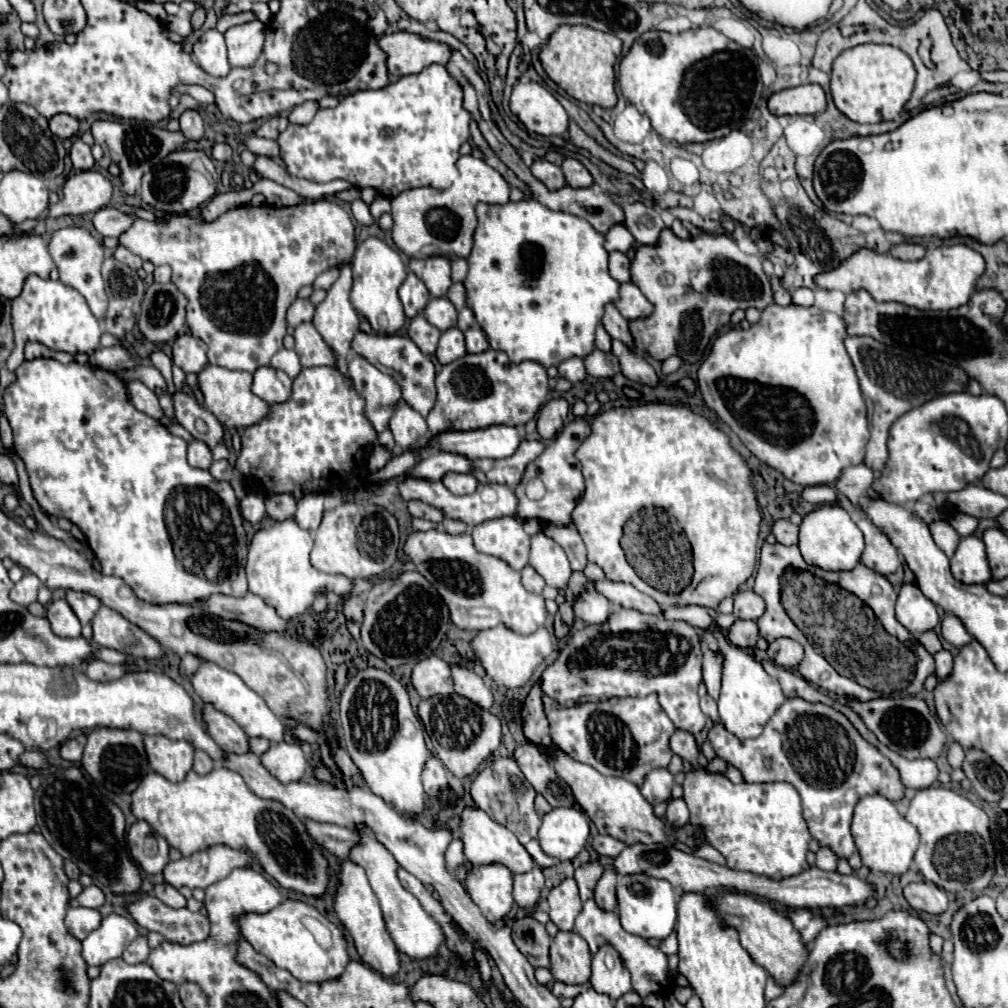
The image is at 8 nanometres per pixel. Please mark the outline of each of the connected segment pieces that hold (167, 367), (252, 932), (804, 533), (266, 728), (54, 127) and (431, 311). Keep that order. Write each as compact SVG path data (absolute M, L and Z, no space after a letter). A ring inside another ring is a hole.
M156 349L150 353L150 363L164 375L164 379L168 383L168 393L172 395L176 391L172 385L172 359L162 349Z
M284 901L280 907L268 911L266 915L244 915L238 919L240 931L244 939L262 955L272 959L278 967L290 971L298 981L304 983L324 983L340 979L346 971L346 965L350 963L350 955L346 949L344 933L326 917L322 917L314 907L302 903L302 901ZM306 919L316 919L324 927L330 929L330 945L322 947L316 939L316 935L308 929Z
M820 505L814 511L806 513L800 523L800 553L806 563L820 567L824 571L848 571L852 569L864 551L864 537L850 515L838 505Z
M202 661L202 665L198 667L198 671L192 677L192 687L200 695L202 701L208 701L218 711L224 711L226 715L230 715L244 729L244 733L248 737L264 737L264 739L268 739L272 743L282 741L284 727L282 727L280 717L276 717L270 711L270 707L266 705L266 701L256 691L252 691L236 673L232 673L228 669L222 669L216 663Z
M54 115L50 121L50 131L60 139L68 139L78 131L78 121L72 115Z
M438 297L438 299L430 299L430 303L424 309L424 317L440 331L446 331L450 327L456 327L458 311L446 297Z

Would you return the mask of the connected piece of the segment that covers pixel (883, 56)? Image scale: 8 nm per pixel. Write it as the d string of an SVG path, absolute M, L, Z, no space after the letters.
M866 43L842 51L830 75L830 93L842 115L856 123L880 123L894 119L910 99L916 71L912 59L892 45Z

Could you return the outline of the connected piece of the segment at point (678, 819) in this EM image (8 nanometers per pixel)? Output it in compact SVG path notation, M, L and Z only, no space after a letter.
M670 799L668 801L666 819L670 825L676 825L676 827L682 827L688 823L688 807L686 807L684 799Z

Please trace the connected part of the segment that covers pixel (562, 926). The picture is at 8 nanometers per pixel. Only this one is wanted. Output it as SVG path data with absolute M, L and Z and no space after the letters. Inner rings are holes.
M564 879L558 887L554 887L548 895L550 919L560 931L572 931L574 919L582 909L578 885L574 879Z

